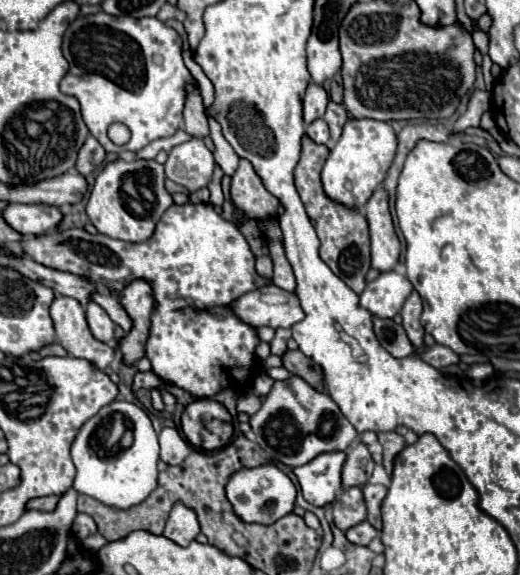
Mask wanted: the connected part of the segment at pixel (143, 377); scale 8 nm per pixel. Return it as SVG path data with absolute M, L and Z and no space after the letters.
M136 371L136 375L134 375L134 383L136 383L136 387L146 387L146 389L152 389L152 387L162 387L162 381L160 381L160 377L156 375L156 373L152 373L152 371Z

